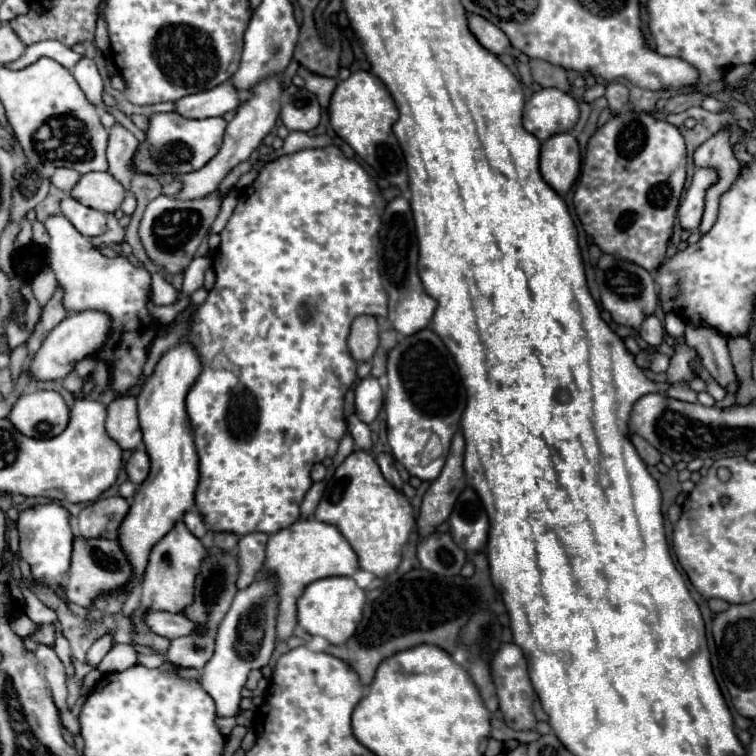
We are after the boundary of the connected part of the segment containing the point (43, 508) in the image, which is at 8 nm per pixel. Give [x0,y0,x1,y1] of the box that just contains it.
[18,503,72,587]

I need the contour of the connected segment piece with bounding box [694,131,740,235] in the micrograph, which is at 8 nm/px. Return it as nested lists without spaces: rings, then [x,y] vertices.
[[[718,131],[712,139],[708,139],[704,145],[700,145],[694,153],[694,165],[696,167],[716,167],[716,171],[718,171],[718,181],[712,187],[708,187],[708,191],[706,191],[704,217],[698,227],[700,233],[704,235],[716,223],[720,195],[730,189],[732,181],[736,179],[736,175],[740,171],[740,165],[732,155],[728,131]]]

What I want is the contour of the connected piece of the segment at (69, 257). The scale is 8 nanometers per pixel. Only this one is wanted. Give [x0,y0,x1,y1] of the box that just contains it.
[44,215,160,395]

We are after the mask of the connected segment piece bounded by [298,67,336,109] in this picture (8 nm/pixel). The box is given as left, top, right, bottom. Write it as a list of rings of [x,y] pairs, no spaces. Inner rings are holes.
[[[304,67],[298,69],[298,75],[306,81],[306,89],[312,91],[312,93],[318,97],[320,107],[322,107],[322,109],[328,109],[328,103],[330,103],[332,91],[334,91],[334,87],[336,87],[336,79],[320,77],[320,75],[312,75],[312,73],[306,71]]]

